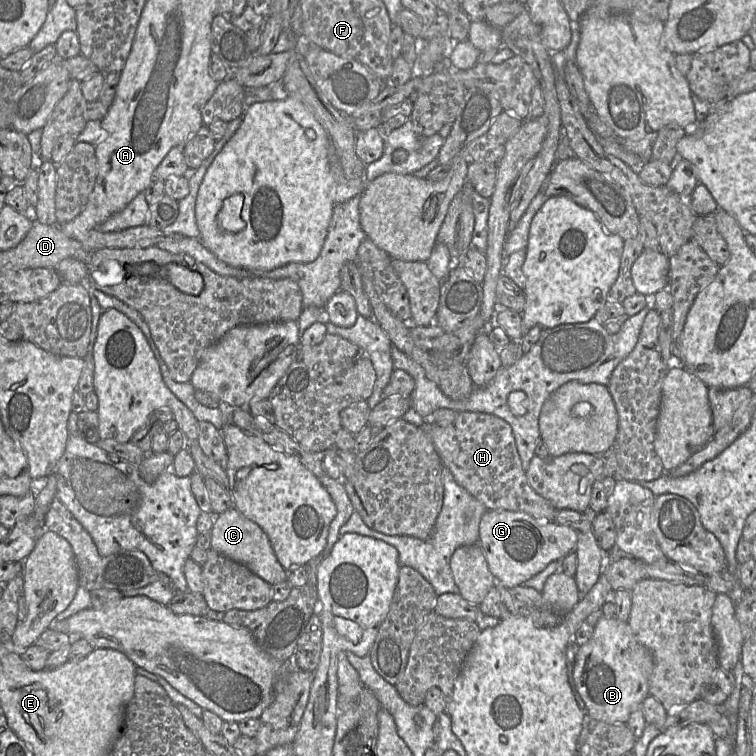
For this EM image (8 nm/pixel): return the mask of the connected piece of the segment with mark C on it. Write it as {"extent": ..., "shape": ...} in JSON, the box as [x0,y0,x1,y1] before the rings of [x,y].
{"extent":[210,507,286,585],"shape":[[[235,507],[216,515],[210,534],[210,548],[217,553],[245,565],[270,585],[286,580],[286,571],[277,560],[265,532],[258,524],[246,518]]]}

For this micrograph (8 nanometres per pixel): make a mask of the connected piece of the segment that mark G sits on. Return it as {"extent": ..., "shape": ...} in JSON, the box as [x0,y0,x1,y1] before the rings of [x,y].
{"extent":[479,510,578,588],"shape":[[[486,510],[479,524],[479,545],[487,560],[488,568],[506,588],[522,585],[549,563],[562,559],[575,551],[578,531],[556,523],[535,519],[522,511]]]}

